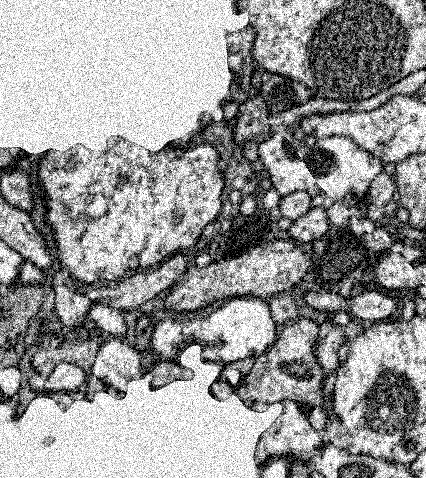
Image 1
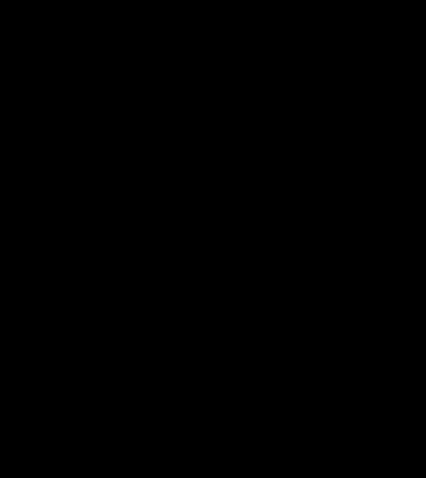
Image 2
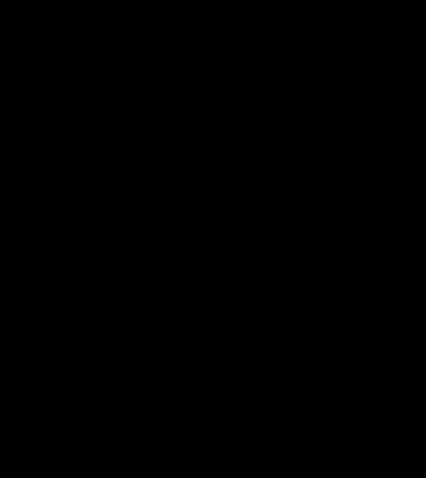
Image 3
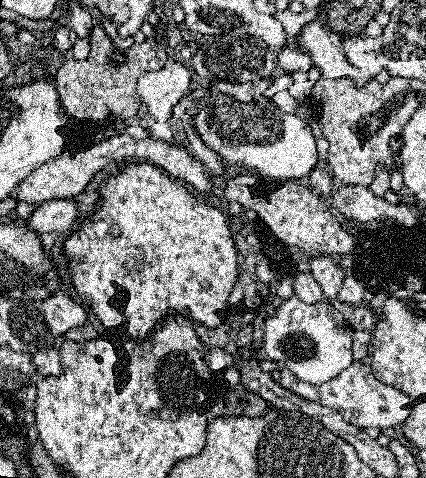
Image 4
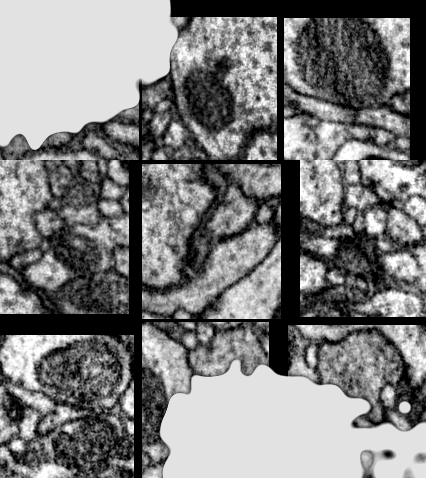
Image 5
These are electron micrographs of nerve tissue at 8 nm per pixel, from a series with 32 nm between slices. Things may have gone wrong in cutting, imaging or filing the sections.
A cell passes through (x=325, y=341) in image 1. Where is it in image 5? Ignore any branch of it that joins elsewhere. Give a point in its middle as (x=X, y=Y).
(x=205, y=331)

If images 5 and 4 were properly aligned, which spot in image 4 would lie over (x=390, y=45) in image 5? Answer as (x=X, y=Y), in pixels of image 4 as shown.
(x=251, y=464)

